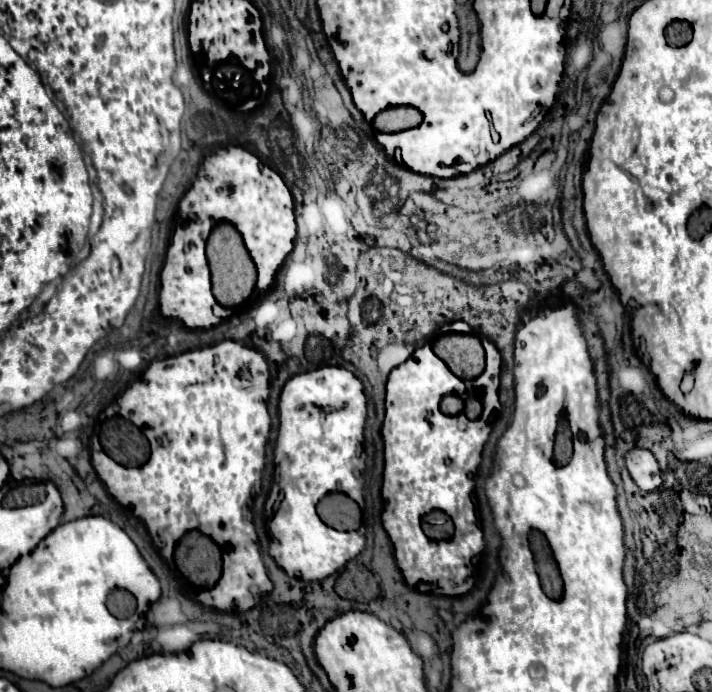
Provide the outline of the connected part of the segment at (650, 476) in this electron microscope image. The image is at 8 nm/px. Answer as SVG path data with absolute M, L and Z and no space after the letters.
M632 449L626 455L626 467L636 481L636 485L642 491L654 491L660 489L658 483L662 483L662 471L656 461L656 457L648 449Z

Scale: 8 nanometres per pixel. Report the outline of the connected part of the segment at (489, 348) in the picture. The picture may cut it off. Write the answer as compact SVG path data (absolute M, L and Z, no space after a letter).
M480 335L480 340L485 350L486 365L483 373L476 379L480 379L480 377L482 377L484 373L486 373L486 369L490 369L490 371L494 371L494 373L498 373L498 394L499 394L500 372L502 366L500 352L498 351L494 343L492 343L489 339L486 339L486 337L484 337L483 335Z

